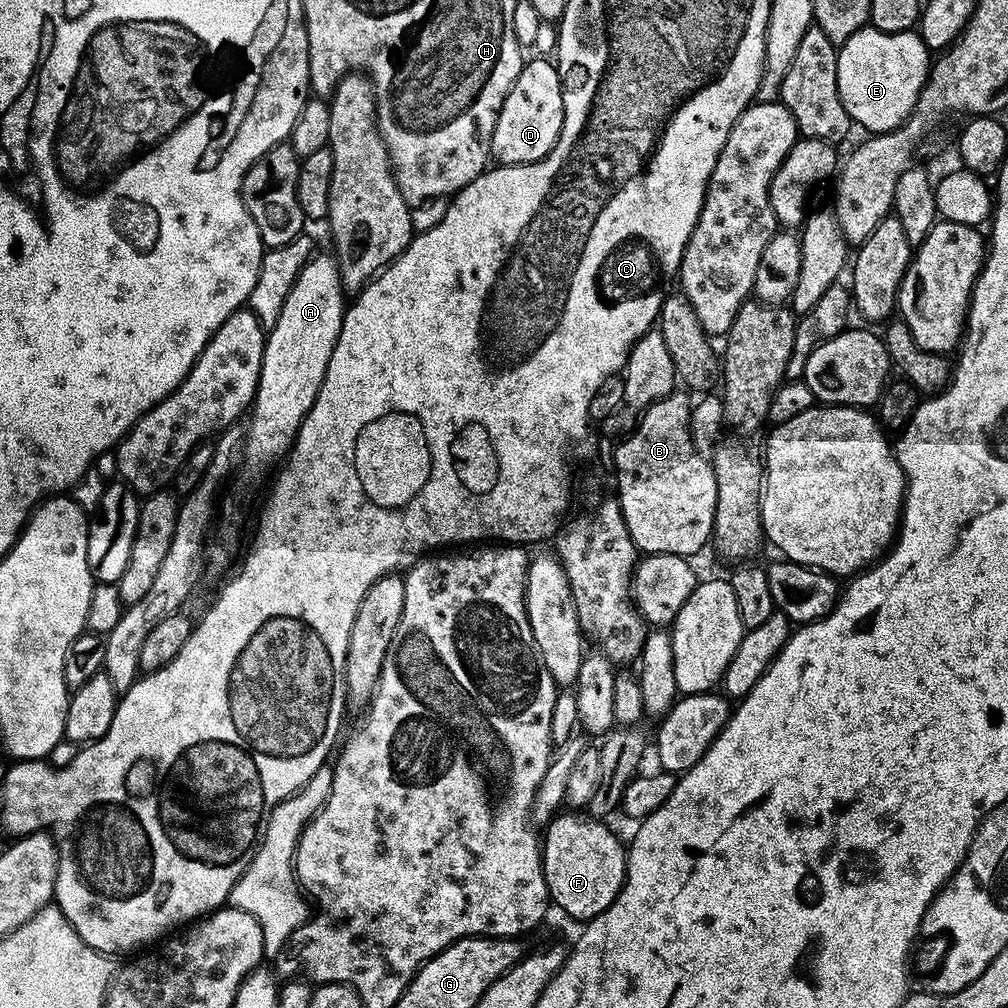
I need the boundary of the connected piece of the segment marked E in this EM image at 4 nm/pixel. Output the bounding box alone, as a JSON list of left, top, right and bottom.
[836,26,930,134]

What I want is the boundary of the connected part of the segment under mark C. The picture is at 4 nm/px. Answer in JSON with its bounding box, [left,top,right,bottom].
[592,236,673,308]

